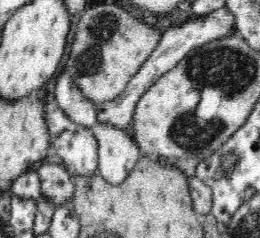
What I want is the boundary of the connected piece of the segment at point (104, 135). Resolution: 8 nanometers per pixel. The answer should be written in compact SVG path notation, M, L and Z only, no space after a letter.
M95 122L91 128L98 141L98 173L107 182L120 184L143 153L127 130L103 122Z

